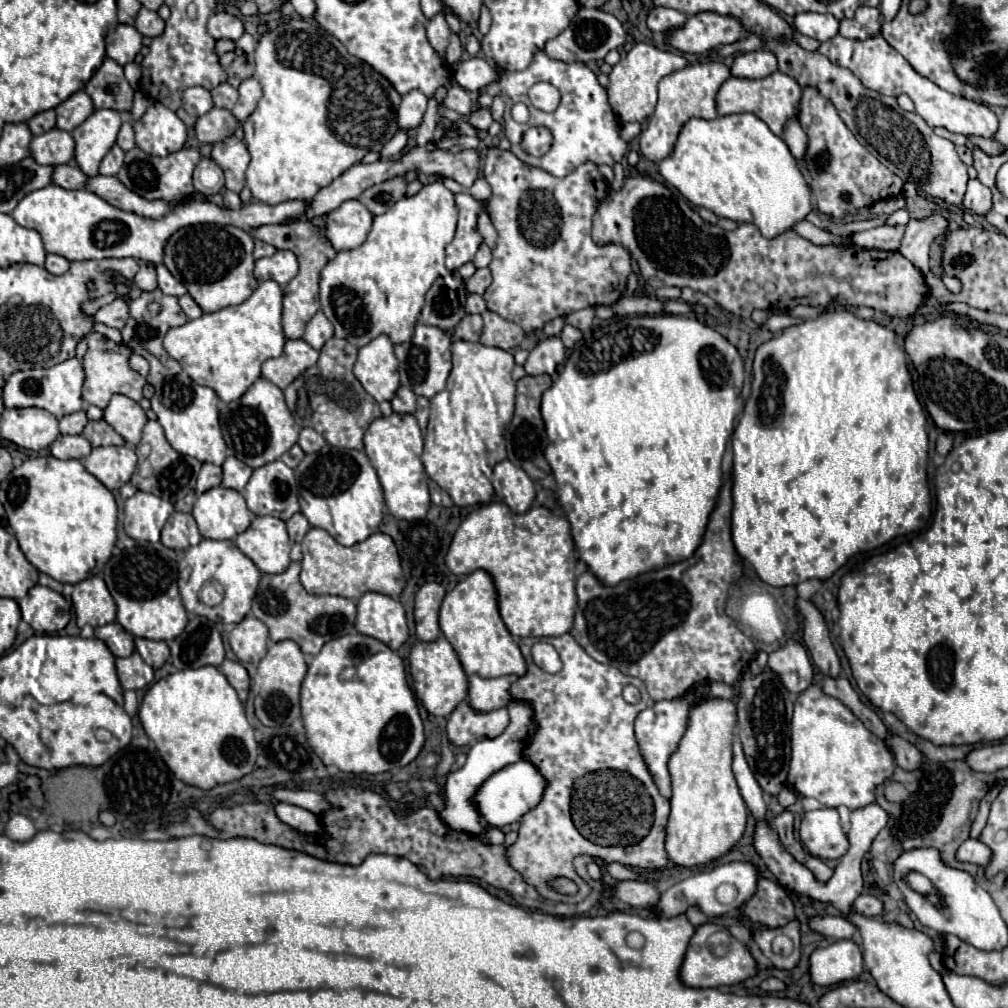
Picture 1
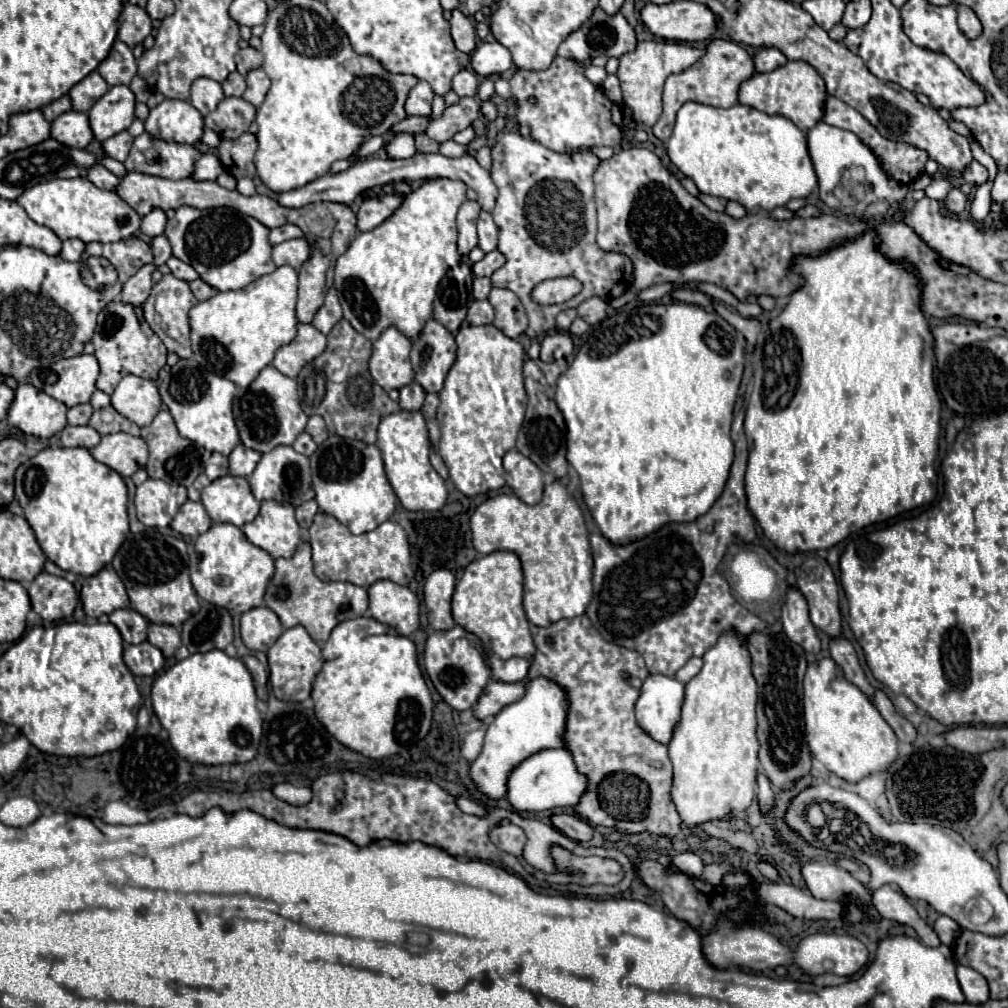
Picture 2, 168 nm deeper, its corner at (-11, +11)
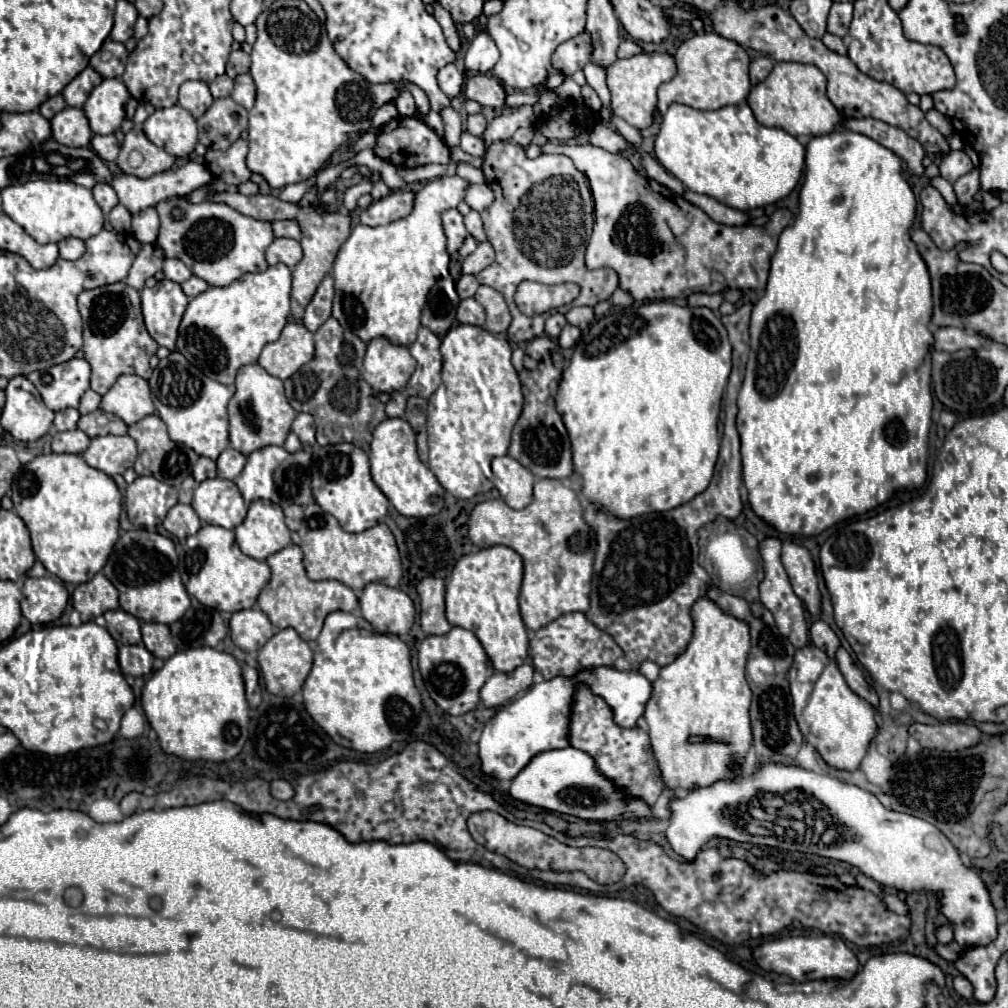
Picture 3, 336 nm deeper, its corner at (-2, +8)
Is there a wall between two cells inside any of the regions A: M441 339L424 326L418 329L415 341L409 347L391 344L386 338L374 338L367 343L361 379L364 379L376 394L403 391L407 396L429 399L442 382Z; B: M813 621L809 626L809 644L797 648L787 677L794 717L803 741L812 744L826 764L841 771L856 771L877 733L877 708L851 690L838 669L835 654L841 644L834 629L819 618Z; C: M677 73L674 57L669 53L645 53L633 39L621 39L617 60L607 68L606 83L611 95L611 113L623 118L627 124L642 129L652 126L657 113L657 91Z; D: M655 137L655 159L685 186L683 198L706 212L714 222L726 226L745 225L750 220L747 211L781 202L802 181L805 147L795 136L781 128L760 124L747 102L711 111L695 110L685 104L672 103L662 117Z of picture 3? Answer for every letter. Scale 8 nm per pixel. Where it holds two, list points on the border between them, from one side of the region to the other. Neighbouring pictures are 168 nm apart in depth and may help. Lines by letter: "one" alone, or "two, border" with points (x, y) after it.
A: two, border (409, 347), (409, 354), (414, 360), (414, 368), (405, 383), (404, 391)
B: two, border (809, 643), (812, 642), (834, 659)
C: two, border (644, 53), (641, 52), (617, 59)
D: two, border (685, 189), (711, 195), (726, 205), (745, 212)

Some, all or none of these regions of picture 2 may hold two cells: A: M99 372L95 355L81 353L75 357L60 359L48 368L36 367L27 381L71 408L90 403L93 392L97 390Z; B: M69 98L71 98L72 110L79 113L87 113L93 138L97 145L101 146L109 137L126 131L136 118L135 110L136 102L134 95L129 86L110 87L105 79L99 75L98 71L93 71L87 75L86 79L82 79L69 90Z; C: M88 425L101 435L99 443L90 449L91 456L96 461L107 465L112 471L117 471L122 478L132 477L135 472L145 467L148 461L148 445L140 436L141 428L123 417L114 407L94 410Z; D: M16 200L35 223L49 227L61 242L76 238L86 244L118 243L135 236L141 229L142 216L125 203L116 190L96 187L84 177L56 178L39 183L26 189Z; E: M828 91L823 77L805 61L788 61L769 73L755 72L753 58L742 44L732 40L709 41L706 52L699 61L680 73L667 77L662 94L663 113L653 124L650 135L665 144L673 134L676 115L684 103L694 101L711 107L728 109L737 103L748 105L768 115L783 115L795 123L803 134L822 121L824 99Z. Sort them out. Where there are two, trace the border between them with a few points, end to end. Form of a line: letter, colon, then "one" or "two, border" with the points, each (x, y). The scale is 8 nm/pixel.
A: one
B: two, border (110, 87), (90, 107), (87, 113)
C: two, border (101, 436), (119, 431), (139, 436)
D: one
E: two, border (756, 72), (753, 72), (739, 86), (738, 102)

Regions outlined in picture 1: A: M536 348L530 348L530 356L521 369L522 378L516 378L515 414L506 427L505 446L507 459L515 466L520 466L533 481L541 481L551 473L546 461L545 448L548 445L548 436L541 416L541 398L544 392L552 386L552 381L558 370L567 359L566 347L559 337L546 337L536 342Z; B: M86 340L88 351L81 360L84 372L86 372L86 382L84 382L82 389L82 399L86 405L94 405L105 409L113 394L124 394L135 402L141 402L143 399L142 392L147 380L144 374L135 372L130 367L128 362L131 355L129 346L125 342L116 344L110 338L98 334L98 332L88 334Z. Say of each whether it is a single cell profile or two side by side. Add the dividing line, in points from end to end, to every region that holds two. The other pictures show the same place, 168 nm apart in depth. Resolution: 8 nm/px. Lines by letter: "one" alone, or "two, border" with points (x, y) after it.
A: two, border (523, 374), (548, 373), (553, 377)
B: one

